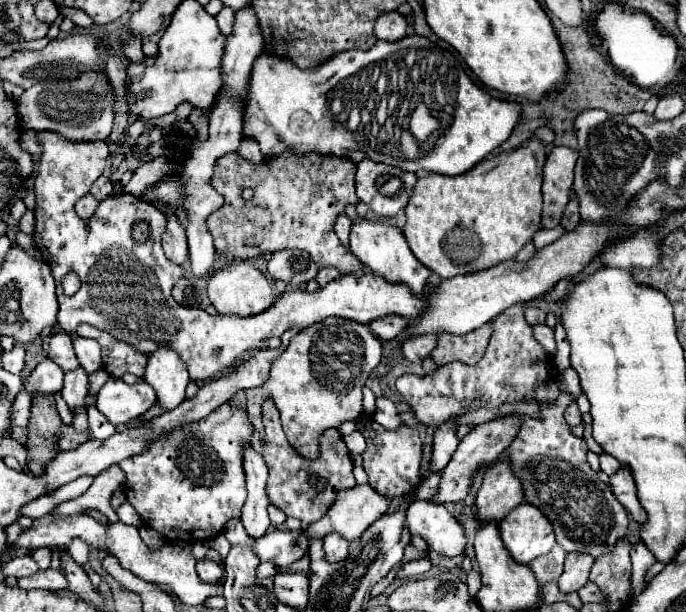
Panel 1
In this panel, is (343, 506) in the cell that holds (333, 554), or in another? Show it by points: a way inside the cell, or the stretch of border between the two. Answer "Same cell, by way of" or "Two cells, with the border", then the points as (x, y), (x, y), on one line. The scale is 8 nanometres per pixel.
Two cells, with the border (323, 539), (327, 537), (328, 533), (336, 532), (342, 534), (350, 543)

